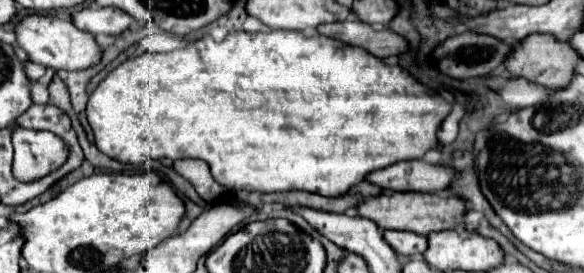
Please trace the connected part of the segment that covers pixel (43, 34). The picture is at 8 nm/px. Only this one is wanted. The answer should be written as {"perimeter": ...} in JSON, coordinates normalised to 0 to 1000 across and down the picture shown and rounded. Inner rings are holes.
{"perimeter":[[[45,59],[27,103],[27,139],[55,227],[92,256],[147,256],[164,242],[175,212],[175,176],[164,161],[164,139],[154,117],[134,110],[123,81],[103,73],[96,59]]]}

